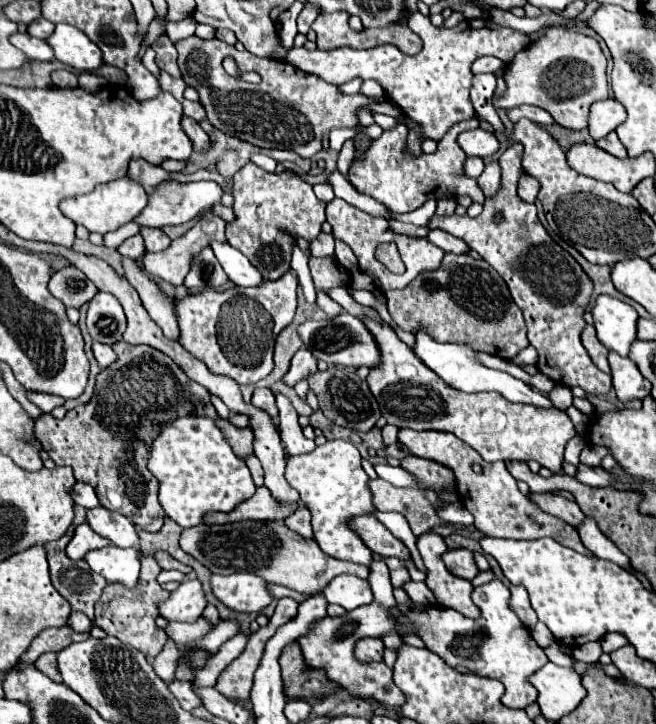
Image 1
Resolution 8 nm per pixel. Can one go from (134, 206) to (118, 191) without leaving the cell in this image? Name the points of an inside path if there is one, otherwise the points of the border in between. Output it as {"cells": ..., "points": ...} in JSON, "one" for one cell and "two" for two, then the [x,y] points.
{"cells":"one","points":[[123,200]]}

